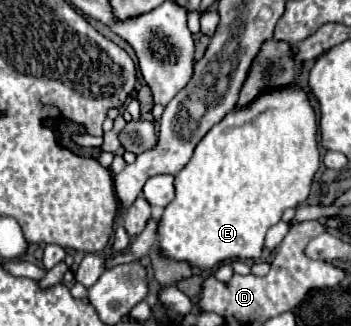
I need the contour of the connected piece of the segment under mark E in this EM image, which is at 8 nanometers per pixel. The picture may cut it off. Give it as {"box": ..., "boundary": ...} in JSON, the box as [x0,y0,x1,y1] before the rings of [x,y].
{"box":[158,83,320,269],"boundary":[[[296,83],[294,85],[288,85],[288,87],[280,87],[280,89],[268,89],[268,91],[262,91],[252,103],[244,105],[244,107],[234,107],[232,111],[228,111],[224,115],[224,119],[220,123],[216,123],[204,137],[202,141],[196,145],[194,149],[194,155],[190,159],[190,163],[174,177],[174,187],[176,187],[176,197],[172,199],[172,203],[162,211],[162,217],[160,217],[160,227],[158,227],[158,233],[160,233],[160,247],[162,251],[172,257],[172,259],[180,259],[180,261],[188,261],[188,263],[194,263],[198,265],[200,269],[214,269],[218,267],[222,261],[226,259],[258,259],[260,253],[262,253],[262,247],[264,247],[264,237],[266,237],[266,231],[270,227],[274,227],[282,213],[288,209],[288,207],[296,207],[300,203],[304,203],[310,195],[310,185],[312,185],[312,179],[316,175],[320,167],[320,153],[318,153],[318,125],[316,125],[316,113],[314,113],[314,107],[310,103],[310,95],[306,89],[298,87]]]}

